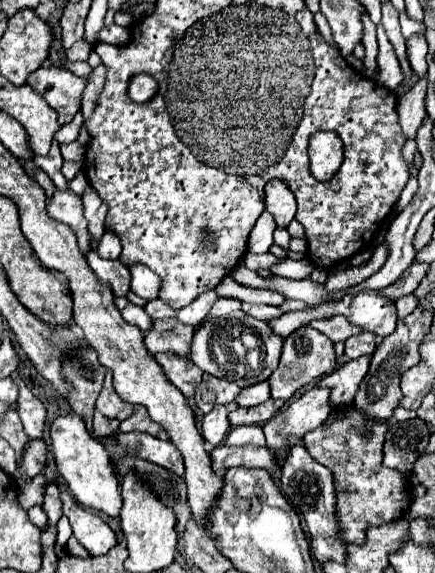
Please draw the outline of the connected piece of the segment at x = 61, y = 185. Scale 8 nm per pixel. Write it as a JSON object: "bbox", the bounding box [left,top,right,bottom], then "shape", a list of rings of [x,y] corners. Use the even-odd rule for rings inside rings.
{"bbox":[32,141,68,189],"shape":[[[56,141],[52,143],[52,149],[50,149],[50,153],[46,157],[36,155],[32,161],[34,161],[34,165],[38,165],[42,171],[48,173],[48,177],[54,181],[56,189],[68,189],[68,181],[62,175],[62,163],[64,163],[64,159],[60,155],[60,147],[58,147]]]}

